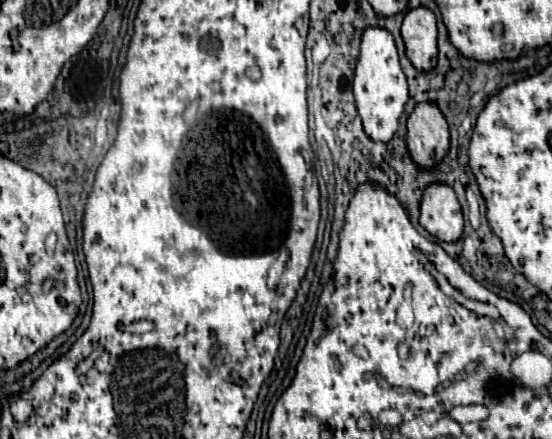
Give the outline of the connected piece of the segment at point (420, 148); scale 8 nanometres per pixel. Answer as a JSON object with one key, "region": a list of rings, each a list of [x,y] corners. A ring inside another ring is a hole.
{"region":[[[418,103],[408,117],[406,133],[412,161],[424,169],[432,169],[448,153],[448,139],[448,121],[436,103]]]}

